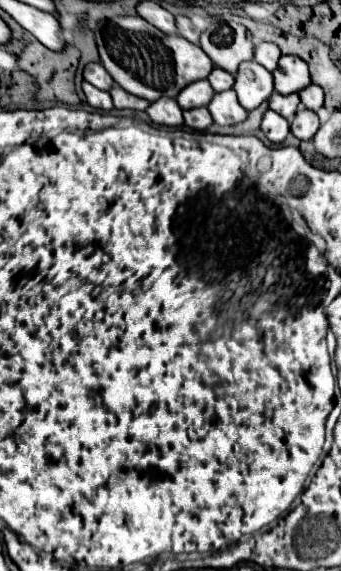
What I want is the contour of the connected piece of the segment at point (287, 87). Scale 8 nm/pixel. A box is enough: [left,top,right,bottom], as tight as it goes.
[273,56,311,94]

